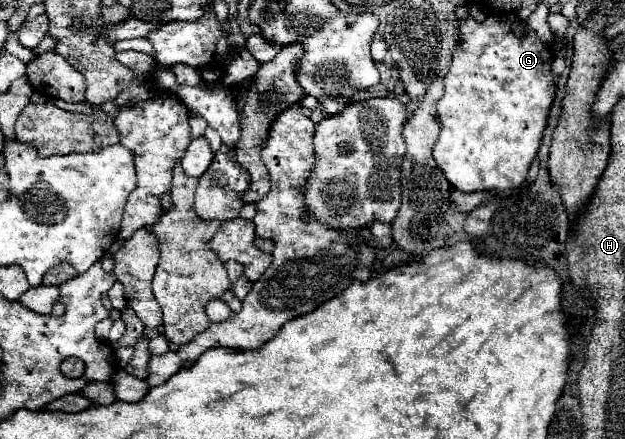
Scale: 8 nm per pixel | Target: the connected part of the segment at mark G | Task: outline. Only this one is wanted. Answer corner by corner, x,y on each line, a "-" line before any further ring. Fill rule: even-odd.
473,17
459,21
461,47
455,51
449,73
445,75
445,95
437,103
441,119
441,135
433,147
433,157
449,183
463,191
513,191
523,185
533,157
547,125
547,113
553,103
555,91
551,89
551,61
553,53
543,45
535,31
529,29
527,37
519,39
511,33
511,25
499,17
489,17
477,23

